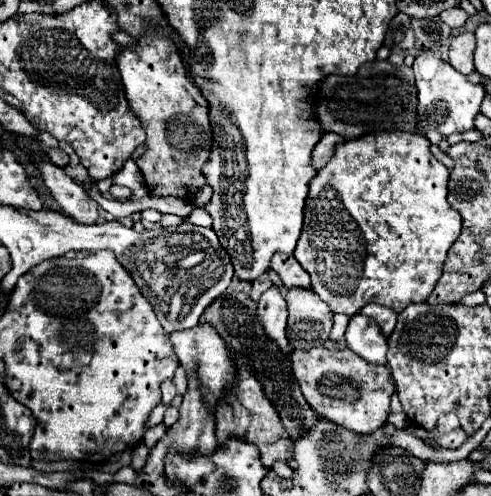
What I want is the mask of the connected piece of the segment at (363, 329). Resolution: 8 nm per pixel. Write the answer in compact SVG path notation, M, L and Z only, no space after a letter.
M355 314L349 320L347 332L345 332L345 340L351 352L355 352L357 356L361 356L363 360L371 362L371 364L387 364L387 340L381 334L381 330L377 328L377 324L373 324L373 320L369 320L367 316Z

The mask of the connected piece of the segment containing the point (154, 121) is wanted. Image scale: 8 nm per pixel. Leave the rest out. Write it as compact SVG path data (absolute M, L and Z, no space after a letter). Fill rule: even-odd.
M157 32L141 36L135 48L123 48L121 56L117 56L117 66L127 100L137 116L141 116L147 132L147 152L137 160L137 166L143 172L149 194L193 202L195 194L207 184L201 168L209 160L213 144L209 102L189 82L177 46Z

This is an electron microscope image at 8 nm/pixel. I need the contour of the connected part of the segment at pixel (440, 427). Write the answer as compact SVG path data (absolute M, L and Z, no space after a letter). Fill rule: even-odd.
M453 414L441 416L441 420L437 422L437 432L425 432L423 428L415 428L415 426L411 426L409 432L413 432L415 436L419 436L423 440L435 440L443 448L459 448L463 442L469 440L469 436L461 428L457 416L453 416Z

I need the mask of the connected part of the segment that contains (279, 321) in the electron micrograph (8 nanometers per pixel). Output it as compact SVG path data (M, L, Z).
M271 286L267 292L263 292L263 296L259 298L257 312L261 316L261 324L265 324L265 332L269 332L269 336L273 336L277 344L281 344L283 352L289 352L289 344L285 336L287 304L279 286Z

